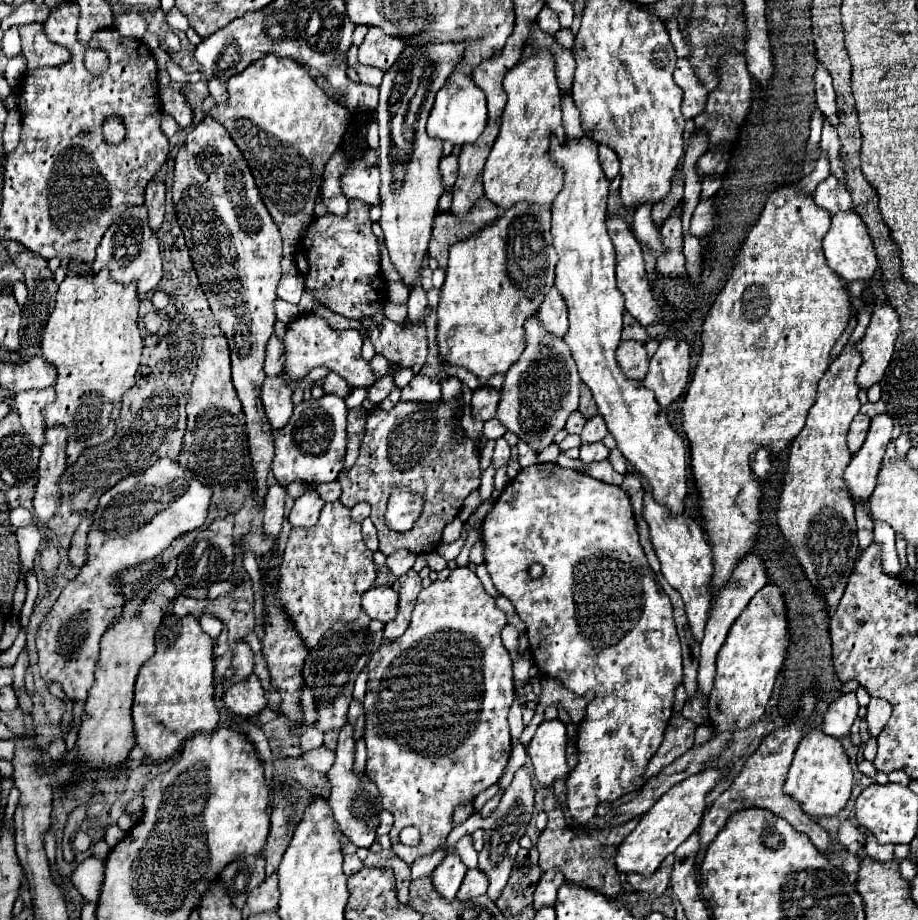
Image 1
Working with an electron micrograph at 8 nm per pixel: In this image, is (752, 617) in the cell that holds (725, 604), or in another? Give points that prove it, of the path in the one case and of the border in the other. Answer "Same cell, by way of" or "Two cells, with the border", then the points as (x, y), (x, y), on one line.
Two cells, with the border (713, 687), (716, 676), (717, 654), (725, 643), (731, 626), (733, 626), (735, 620), (739, 618), (743, 610), (749, 605), (753, 596), (768, 583)

